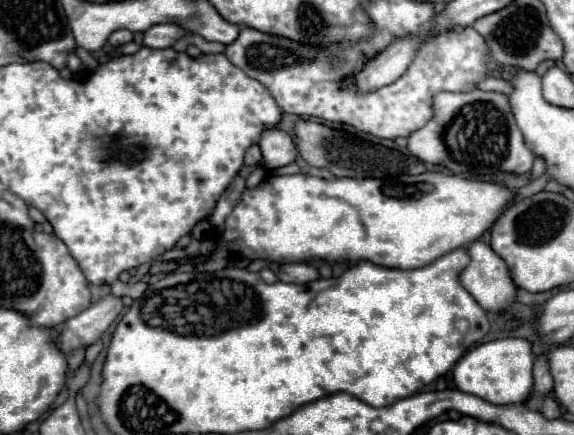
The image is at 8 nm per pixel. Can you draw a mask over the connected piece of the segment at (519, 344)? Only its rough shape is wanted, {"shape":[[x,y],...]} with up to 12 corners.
{"shape":[[499,338],[453,368],[459,390],[493,404],[533,392],[533,346]]}

